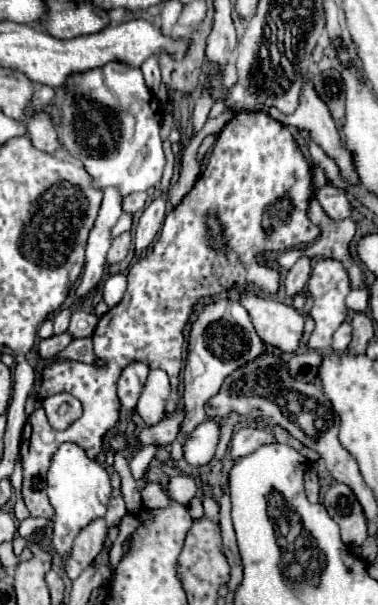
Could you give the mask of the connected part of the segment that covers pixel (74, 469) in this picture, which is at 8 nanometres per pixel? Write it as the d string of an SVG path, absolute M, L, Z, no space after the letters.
M64 443L52 457L52 465L46 475L46 493L56 511L54 515L54 549L66 559L78 531L88 525L92 519L102 517L106 513L110 501L110 475L96 461L86 455L86 451L76 443Z

